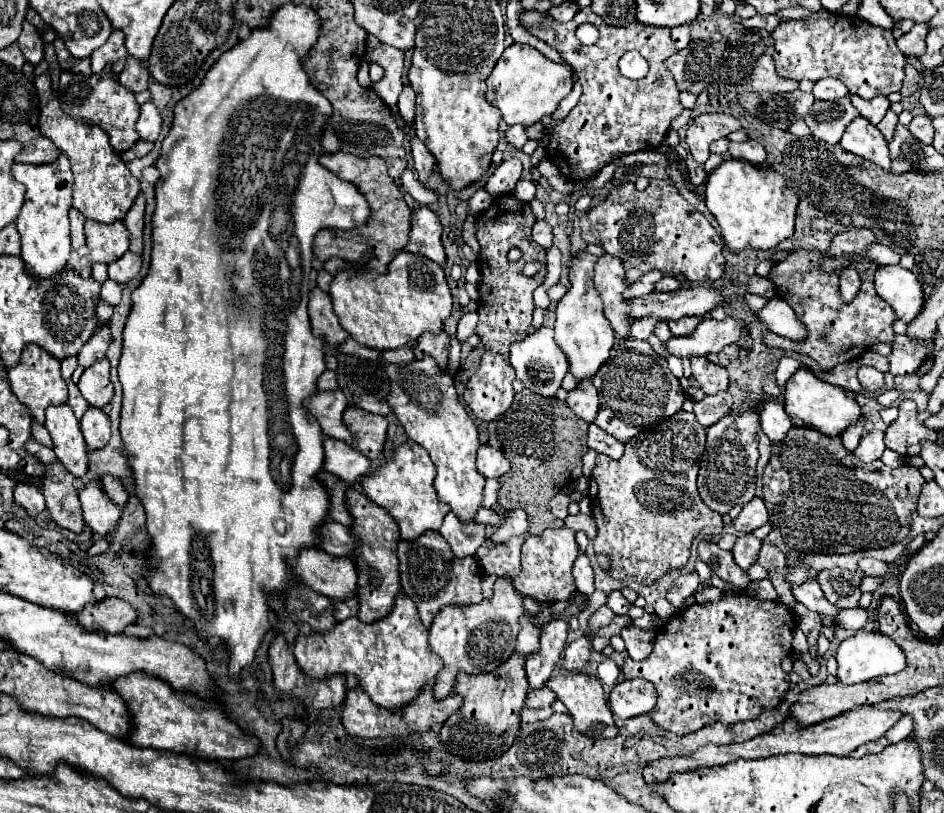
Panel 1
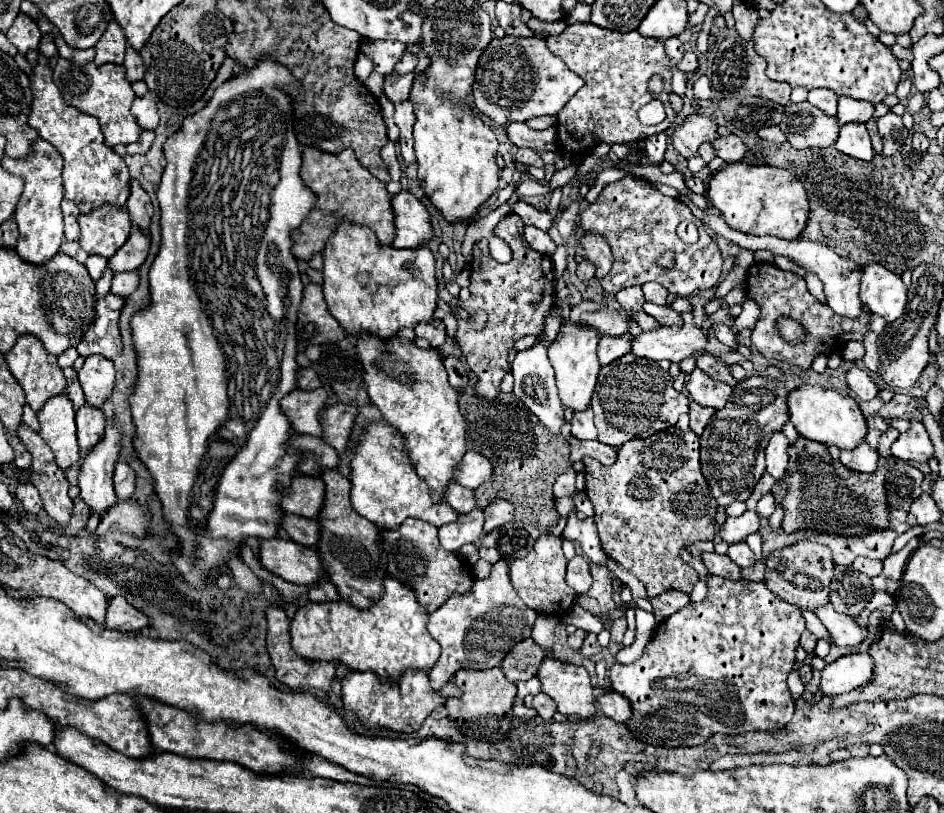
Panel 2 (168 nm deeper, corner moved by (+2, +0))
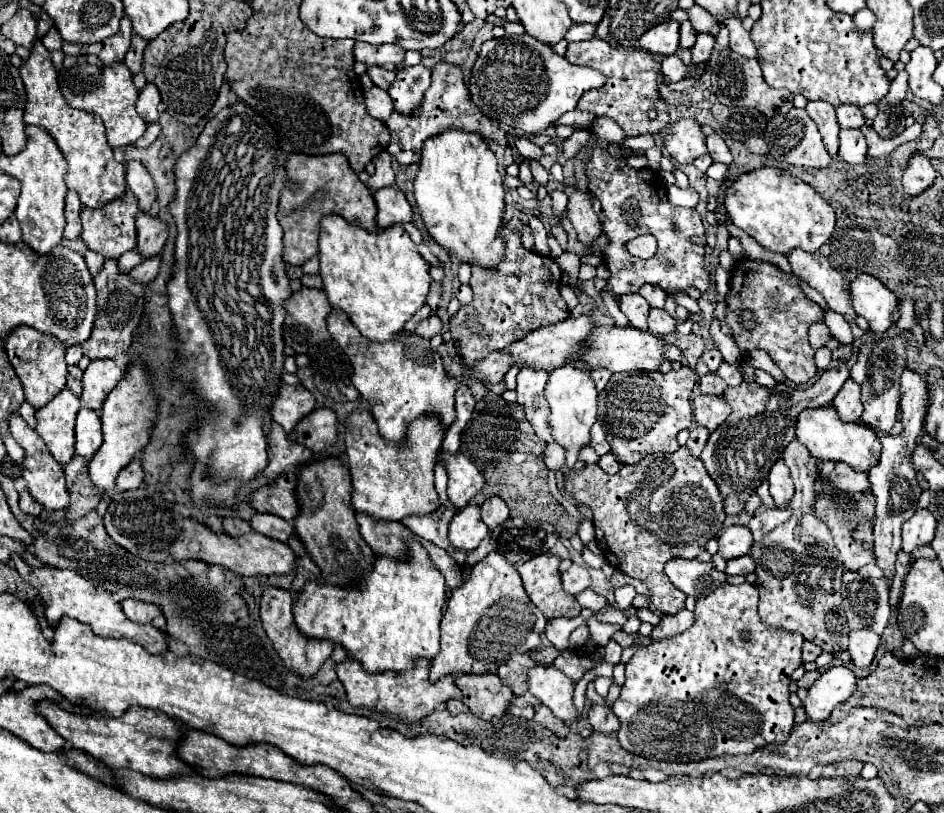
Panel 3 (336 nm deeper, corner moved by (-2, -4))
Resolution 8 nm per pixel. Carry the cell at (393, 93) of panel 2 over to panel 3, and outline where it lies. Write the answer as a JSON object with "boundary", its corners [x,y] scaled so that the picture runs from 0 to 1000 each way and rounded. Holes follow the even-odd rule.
{"boundary":[[[390,81],[390,91],[392,91],[394,101],[405,111],[411,111],[415,106],[415,98],[419,98],[419,89],[411,89],[403,81]]]}

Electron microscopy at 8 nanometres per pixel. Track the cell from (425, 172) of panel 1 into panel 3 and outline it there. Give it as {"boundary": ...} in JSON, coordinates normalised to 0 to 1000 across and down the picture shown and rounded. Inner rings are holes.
{"boundary":[[[447,79],[424,89],[419,93],[419,101],[411,111],[419,130],[419,138],[424,138],[424,143],[439,143],[445,135],[445,123],[449,121],[449,113],[453,111],[456,101],[458,91]]]}

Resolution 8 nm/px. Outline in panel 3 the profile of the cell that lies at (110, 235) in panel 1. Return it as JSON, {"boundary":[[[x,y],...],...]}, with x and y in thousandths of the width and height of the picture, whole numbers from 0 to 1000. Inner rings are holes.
{"boundary":[[[133,236],[131,244],[119,246],[117,251],[95,258],[95,256],[87,256],[85,268],[87,268],[87,295],[91,298],[91,303],[100,310],[106,310],[112,320],[121,320],[127,317],[131,310],[142,308],[144,305],[144,261],[146,261],[146,248],[140,241],[140,236]]]}

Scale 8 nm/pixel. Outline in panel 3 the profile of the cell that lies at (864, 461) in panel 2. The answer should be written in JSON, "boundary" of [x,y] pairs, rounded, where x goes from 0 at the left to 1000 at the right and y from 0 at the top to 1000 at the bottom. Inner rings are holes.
{"boundary":[[[886,571],[883,581],[877,583],[877,590],[896,608],[898,605],[909,608],[909,605],[922,600],[919,581],[907,581],[905,576],[898,576],[898,571]]]}

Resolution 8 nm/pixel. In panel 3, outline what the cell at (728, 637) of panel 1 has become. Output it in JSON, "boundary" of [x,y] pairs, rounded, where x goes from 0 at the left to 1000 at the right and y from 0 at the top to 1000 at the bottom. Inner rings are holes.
{"boundary":[[[792,716],[784,718],[784,721],[765,718],[754,731],[750,731],[748,736],[742,736],[737,740],[737,750],[735,750],[737,763],[735,763],[733,772],[729,772],[720,782],[712,782],[708,787],[695,787],[689,795],[678,797],[667,809],[667,814],[663,817],[663,839],[659,844],[655,861],[648,866],[650,878],[657,883],[657,898],[655,898],[653,908],[661,923],[676,927],[676,930],[693,932],[693,935],[733,937],[733,935],[746,935],[746,932],[756,932],[756,930],[765,930],[765,927],[790,927],[790,925],[797,925],[797,923],[807,920],[811,915],[828,915],[837,905],[839,893],[841,893],[841,871],[835,863],[835,856],[837,856],[839,827],[850,817],[852,782],[845,782],[843,777],[831,777],[831,772],[814,772],[814,768],[809,768],[805,763],[803,738],[805,738],[805,731],[801,728],[799,718],[792,718]],[[788,777],[794,780],[794,787],[786,785]]]}

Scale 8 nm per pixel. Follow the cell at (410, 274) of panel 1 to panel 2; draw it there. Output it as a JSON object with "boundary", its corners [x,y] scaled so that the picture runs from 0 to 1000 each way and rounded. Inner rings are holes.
{"boundary":[[[358,276],[356,285],[347,293],[343,308],[343,367],[347,371],[350,386],[362,399],[369,411],[390,408],[398,411],[405,418],[419,413],[424,403],[439,403],[447,394],[456,394],[462,381],[462,320],[453,303],[441,303],[432,308],[417,308],[413,303],[403,303],[396,293],[396,285],[377,276]]]}

